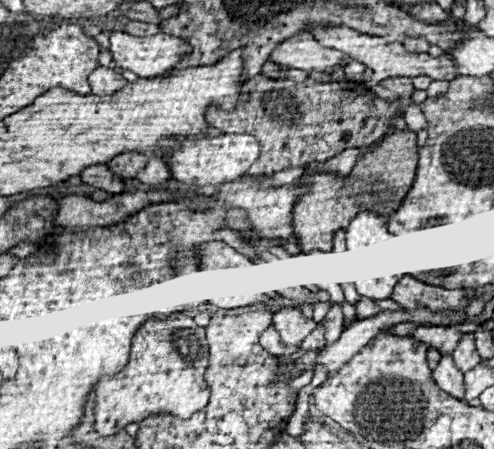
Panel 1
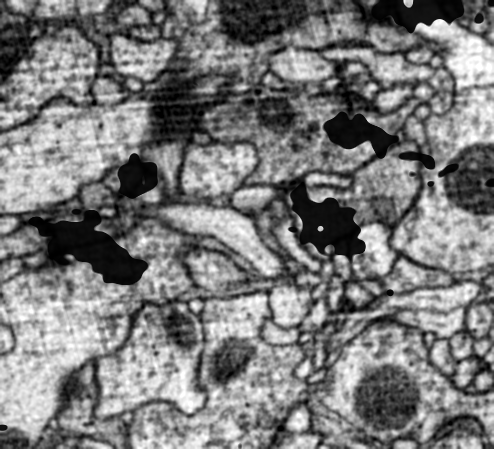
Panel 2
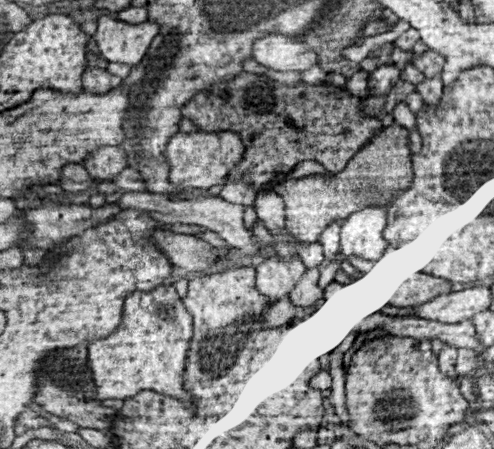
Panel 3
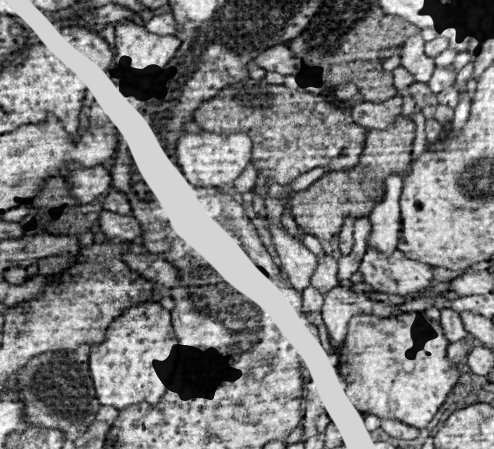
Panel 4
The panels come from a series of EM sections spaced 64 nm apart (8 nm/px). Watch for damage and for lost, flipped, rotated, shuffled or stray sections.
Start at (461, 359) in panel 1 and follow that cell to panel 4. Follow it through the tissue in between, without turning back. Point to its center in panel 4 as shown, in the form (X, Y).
(456, 352)

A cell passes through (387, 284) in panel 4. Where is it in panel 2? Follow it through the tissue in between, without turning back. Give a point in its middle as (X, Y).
(406, 278)

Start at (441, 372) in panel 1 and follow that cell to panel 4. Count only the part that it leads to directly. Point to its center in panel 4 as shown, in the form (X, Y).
(451, 325)

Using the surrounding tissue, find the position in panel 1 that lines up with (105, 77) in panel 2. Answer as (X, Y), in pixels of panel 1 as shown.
(104, 71)

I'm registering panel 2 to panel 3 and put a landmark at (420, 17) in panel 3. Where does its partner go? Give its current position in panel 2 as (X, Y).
(434, 34)

